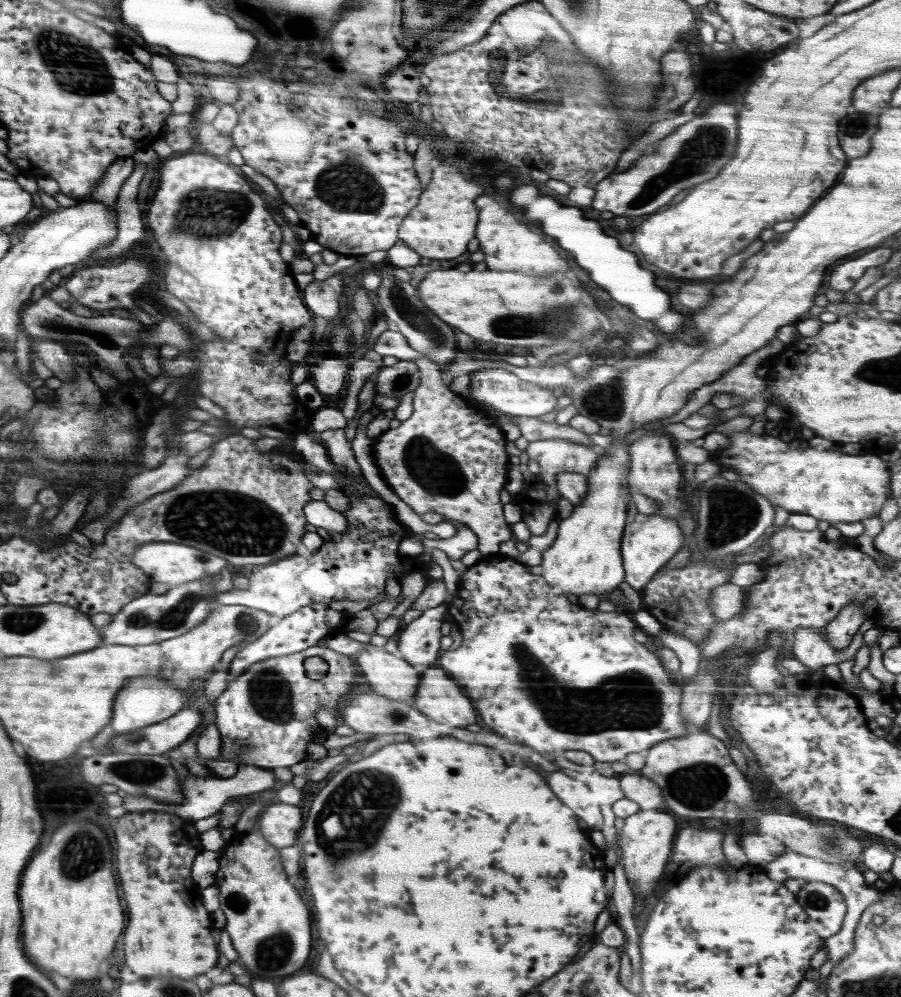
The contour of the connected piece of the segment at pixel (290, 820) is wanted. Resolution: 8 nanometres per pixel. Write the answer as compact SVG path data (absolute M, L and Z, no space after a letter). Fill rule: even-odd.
M276 802L263 813L260 831L277 849L294 845L302 828L302 813L298 805Z

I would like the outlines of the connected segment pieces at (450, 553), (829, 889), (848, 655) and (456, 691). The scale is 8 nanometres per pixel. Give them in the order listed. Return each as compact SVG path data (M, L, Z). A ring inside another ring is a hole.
M462 526L462 528L457 529L452 538L422 538L422 542L424 544L423 554L430 553L434 548L439 548L442 552L446 552L448 558L461 560L461 556L464 556L464 553L477 548L478 537L468 526L465 528Z
M804 881L795 895L821 938L826 939L842 928L847 902L834 886L822 881Z
M874 617L866 619L858 629L857 634L854 635L849 647L838 651L826 642L822 630L796 629L796 632L793 632L790 638L788 650L794 652L792 657L802 662L808 673L809 669L811 670L813 680L814 671L816 671L817 678L826 665L837 665L843 660L853 659L858 648L861 648L864 644L864 633L875 628L875 623Z
M428 668L421 679L416 691L416 698L412 704L416 710L420 710L422 714L434 718L440 724L448 724L448 726L468 726L476 722L476 714L474 714L474 706L472 702L460 694L460 688L446 676L446 672L442 668Z

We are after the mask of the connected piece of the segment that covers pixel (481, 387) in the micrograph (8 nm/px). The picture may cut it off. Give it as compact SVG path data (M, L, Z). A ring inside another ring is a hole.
M488 365L486 368L475 370L471 374L469 400L474 404L485 403L492 406L492 410L518 417L542 418L547 416L548 412L556 410L557 398L552 394L552 389L533 385L518 378L512 372Z

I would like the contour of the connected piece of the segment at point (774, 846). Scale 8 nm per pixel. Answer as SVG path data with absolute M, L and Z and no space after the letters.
M744 834L739 837L739 844L753 865L765 866L786 850L780 840L762 834Z

